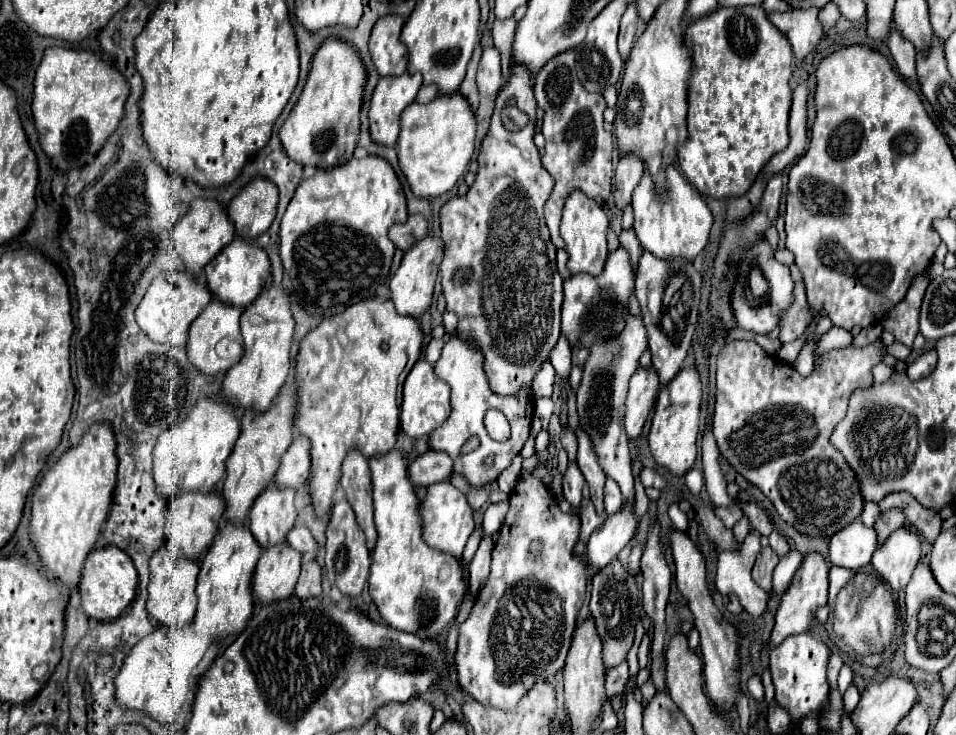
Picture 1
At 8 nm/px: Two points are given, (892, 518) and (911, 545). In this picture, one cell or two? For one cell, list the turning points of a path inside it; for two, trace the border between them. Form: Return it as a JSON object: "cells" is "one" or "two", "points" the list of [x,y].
{"cells":"two","points":[[879,546],[884,545],[884,543],[887,541],[887,538],[893,533],[893,530],[897,530],[897,528],[902,528],[904,525],[907,525]]}

